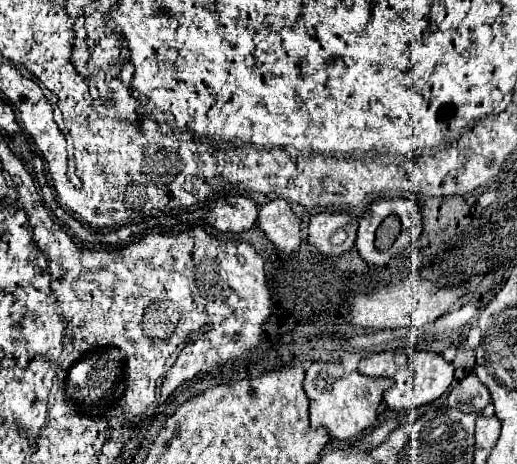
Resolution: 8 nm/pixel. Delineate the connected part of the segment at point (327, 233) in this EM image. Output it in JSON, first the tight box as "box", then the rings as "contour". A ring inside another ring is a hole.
{"box":[309,212,357,256],"contour":[[[321,212],[309,218],[309,244],[325,256],[339,256],[353,248],[357,238],[357,218],[347,212]],[[337,230],[345,230],[341,244],[333,242]]]}

